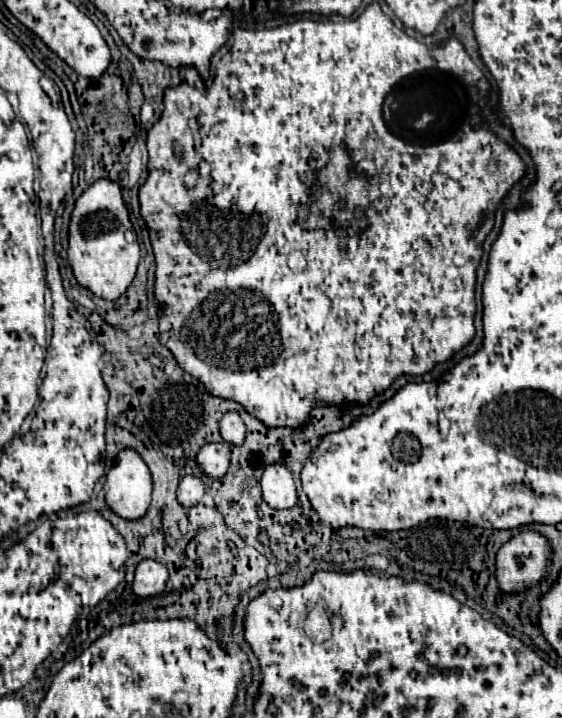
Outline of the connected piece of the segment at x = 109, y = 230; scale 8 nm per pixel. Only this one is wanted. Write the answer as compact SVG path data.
M97 179L77 197L69 223L67 257L79 285L103 299L119 299L135 279L141 249L117 181Z

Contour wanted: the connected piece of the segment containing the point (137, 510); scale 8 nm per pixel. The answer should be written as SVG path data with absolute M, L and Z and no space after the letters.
M121 449L103 489L111 511L123 519L139 519L151 503L151 471L135 449Z

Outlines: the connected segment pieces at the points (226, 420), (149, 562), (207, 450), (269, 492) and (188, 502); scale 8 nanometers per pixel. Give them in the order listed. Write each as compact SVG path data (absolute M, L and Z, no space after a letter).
M229 411L219 421L221 437L231 445L241 445L245 441L245 423L237 411Z
M143 559L135 569L133 593L137 597L153 597L161 595L167 583L167 567L155 559Z
M207 443L197 453L197 463L205 475L221 479L229 469L229 445L227 443Z
M273 463L265 467L261 477L261 489L263 499L273 509L289 509L297 503L293 475L283 463Z
M185 475L179 483L179 489L177 489L177 499L183 507L193 507L201 501L201 497L205 495L205 485L199 477L195 475Z

